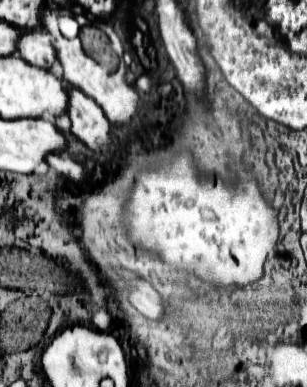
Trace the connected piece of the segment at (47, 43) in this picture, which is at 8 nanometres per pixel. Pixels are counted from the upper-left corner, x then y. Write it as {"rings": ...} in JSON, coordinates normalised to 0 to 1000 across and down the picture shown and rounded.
{"rings":[[[78,75],[59,106],[59,142],[98,168],[137,178],[163,178],[189,163],[176,106],[163,106],[163,90],[143,75],[111,75],[111,80]]]}

